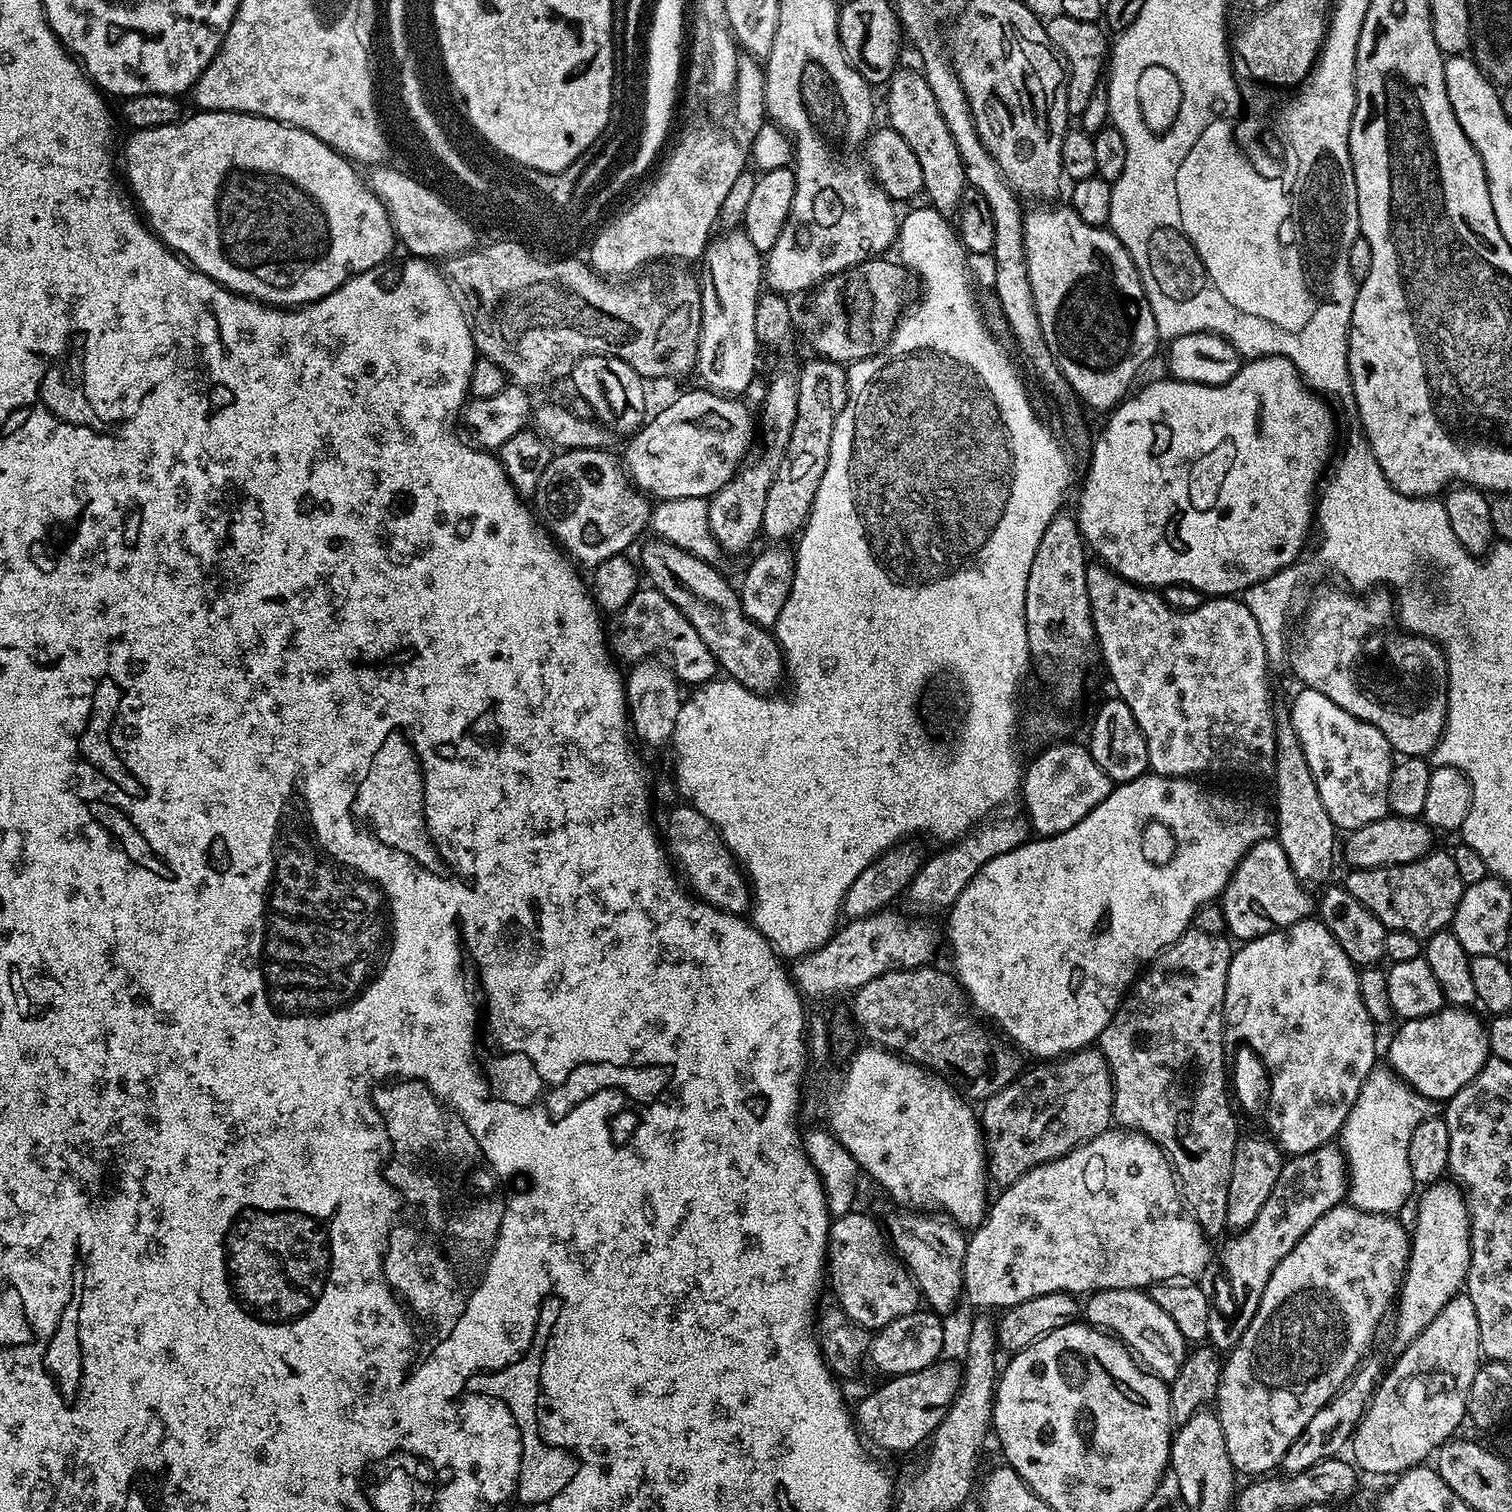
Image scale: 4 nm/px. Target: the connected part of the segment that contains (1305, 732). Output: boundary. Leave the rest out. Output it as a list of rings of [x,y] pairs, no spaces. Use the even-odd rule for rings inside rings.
[[[1301,687],[1299,691],[1292,700],[1292,708],[1290,707],[1292,725],[1298,734],[1302,754],[1306,754],[1306,766],[1310,766],[1310,774],[1314,774],[1318,795],[1322,797],[1322,806],[1326,806],[1326,814],[1330,814],[1330,818],[1340,830],[1361,828],[1389,815],[1388,787],[1394,753],[1382,730],[1370,726],[1370,722],[1354,718],[1354,714],[1342,710],[1342,706],[1330,702],[1326,694],[1318,694],[1318,690]]]

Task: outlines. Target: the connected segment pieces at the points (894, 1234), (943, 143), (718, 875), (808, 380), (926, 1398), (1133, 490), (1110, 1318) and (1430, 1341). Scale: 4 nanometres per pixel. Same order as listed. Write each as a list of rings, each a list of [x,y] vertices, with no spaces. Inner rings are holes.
[[[918,1210],[900,1212],[886,1226],[891,1247],[905,1267],[907,1264],[907,1271],[925,1305],[937,1315],[946,1316],[963,1295],[967,1235],[959,1225],[943,1215]]]
[[[897,67],[892,79],[886,85],[888,91],[887,123],[914,150],[914,158],[918,158],[918,166],[922,166],[924,179],[923,195],[929,196],[931,207],[945,214],[955,213],[960,206],[960,199],[968,179],[964,173],[962,154],[958,154],[958,146],[954,146],[954,137],[938,110],[938,102],[934,102],[934,90],[930,90],[923,71],[912,68]]]
[[[680,802],[677,808],[669,810],[668,825],[662,828],[662,836],[666,841],[667,855],[674,861],[682,876],[684,871],[683,879],[687,887],[699,899],[715,908],[737,914],[749,911],[750,885],[745,873],[736,857],[732,855],[732,851],[726,846],[724,839],[720,837],[719,830],[710,822],[710,818],[703,816],[691,804]]]
[[[823,358],[811,359],[798,372],[798,414],[794,414],[794,430],[774,474],[770,494],[766,494],[766,510],[762,510],[762,532],[772,542],[788,542],[784,540],[792,535],[795,537],[808,523],[818,486],[822,486],[822,474],[826,474],[830,438],[834,438],[838,414],[842,414],[848,404],[848,373],[845,365]]]
[[[941,1358],[922,1370],[885,1379],[881,1388],[874,1389],[857,1408],[855,1405],[857,1429],[884,1452],[908,1452],[920,1443],[921,1447],[936,1431],[960,1392],[961,1379],[961,1365],[951,1364],[947,1358]]]
[[[1270,356],[1270,362],[1258,362],[1258,366],[1241,363],[1238,374],[1234,374],[1234,378],[1225,384],[1195,384],[1163,378],[1146,385],[1137,396],[1129,395],[1117,404],[1109,415],[1113,416],[1109,418],[1108,425],[1101,430],[1096,445],[1095,440],[1091,445],[1092,461],[1084,476],[1080,505],[1074,509],[1074,517],[1087,551],[1111,572],[1118,573],[1122,579],[1132,584],[1139,584],[1141,588],[1163,590],[1171,584],[1184,584],[1196,588],[1208,598],[1228,598],[1233,594],[1243,594],[1256,584],[1269,580],[1276,572],[1293,567],[1304,548],[1308,531],[1314,528],[1318,485],[1334,456],[1332,443],[1336,440],[1336,420],[1328,409],[1329,401],[1323,395],[1313,392],[1304,382],[1298,382],[1298,377],[1292,377],[1289,369],[1278,362],[1278,356]]]
[[[1101,1288],[1083,1301],[1082,1316],[1087,1323],[1113,1335],[1133,1357],[1165,1382],[1177,1376],[1188,1353],[1188,1341],[1152,1296],[1138,1288]]]
[[[1467,1294],[1458,1295],[1446,1302],[1438,1318],[1434,1318],[1434,1322],[1430,1322],[1430,1326],[1426,1326],[1418,1338],[1414,1338],[1414,1342],[1401,1356],[1395,1357],[1394,1363],[1396,1365],[1389,1372],[1387,1369],[1376,1385],[1372,1401],[1350,1441],[1350,1456],[1357,1469],[1361,1473],[1373,1472],[1376,1476],[1387,1478],[1395,1478],[1401,1472],[1423,1465],[1427,1461],[1424,1459],[1428,1455],[1431,1457],[1437,1449],[1455,1437],[1461,1431],[1460,1423],[1465,1423],[1468,1391],[1482,1363],[1478,1314],[1474,1314],[1474,1302],[1470,1302]]]

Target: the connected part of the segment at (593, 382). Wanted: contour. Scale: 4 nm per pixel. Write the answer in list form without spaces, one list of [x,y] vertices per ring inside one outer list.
[[[594,354],[584,356],[572,367],[570,381],[576,389],[575,395],[581,396],[593,408],[595,419],[613,433],[628,432],[635,434],[644,427],[648,400],[644,397],[645,381],[622,358]]]

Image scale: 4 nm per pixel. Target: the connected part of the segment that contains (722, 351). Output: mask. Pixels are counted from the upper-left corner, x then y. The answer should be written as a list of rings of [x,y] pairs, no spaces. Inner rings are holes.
[[[728,230],[724,234],[709,243],[702,257],[702,264],[708,267],[712,292],[703,293],[695,371],[700,372],[699,383],[703,387],[736,398],[747,393],[750,382],[758,376],[756,359],[762,353],[762,345],[754,334],[754,310],[760,301],[765,261],[742,230]]]

